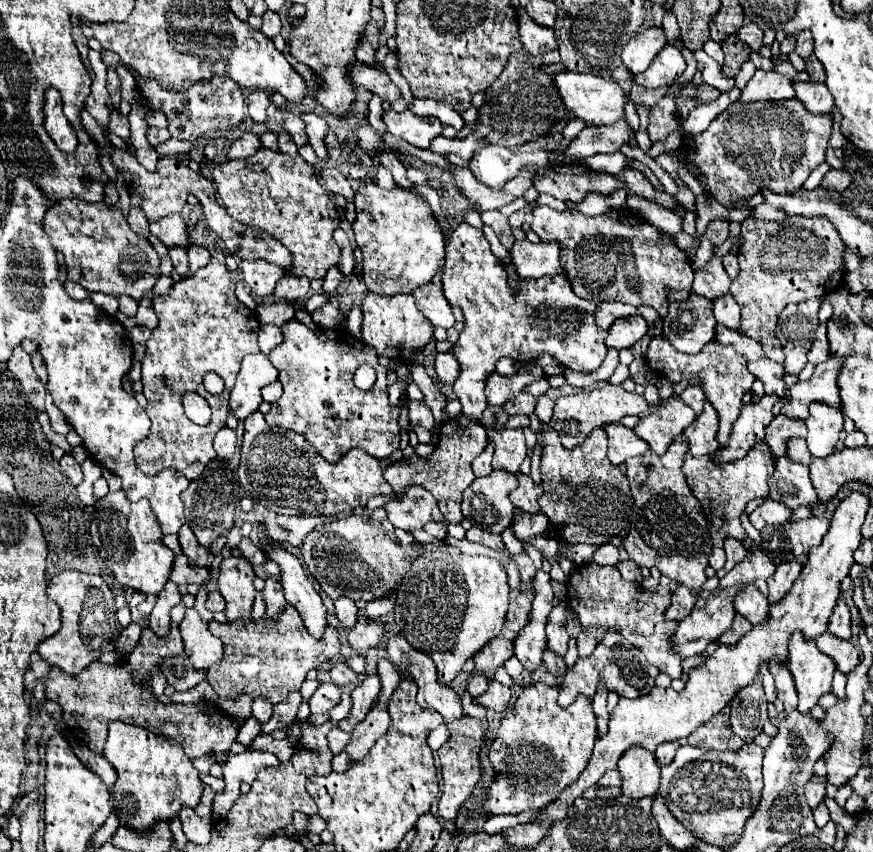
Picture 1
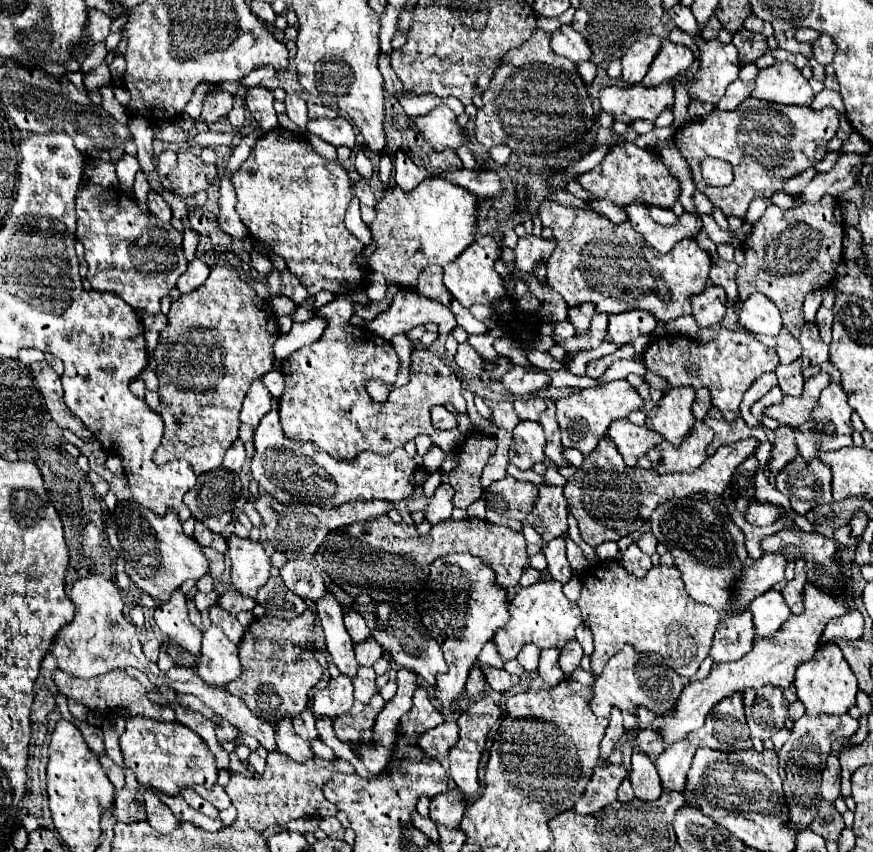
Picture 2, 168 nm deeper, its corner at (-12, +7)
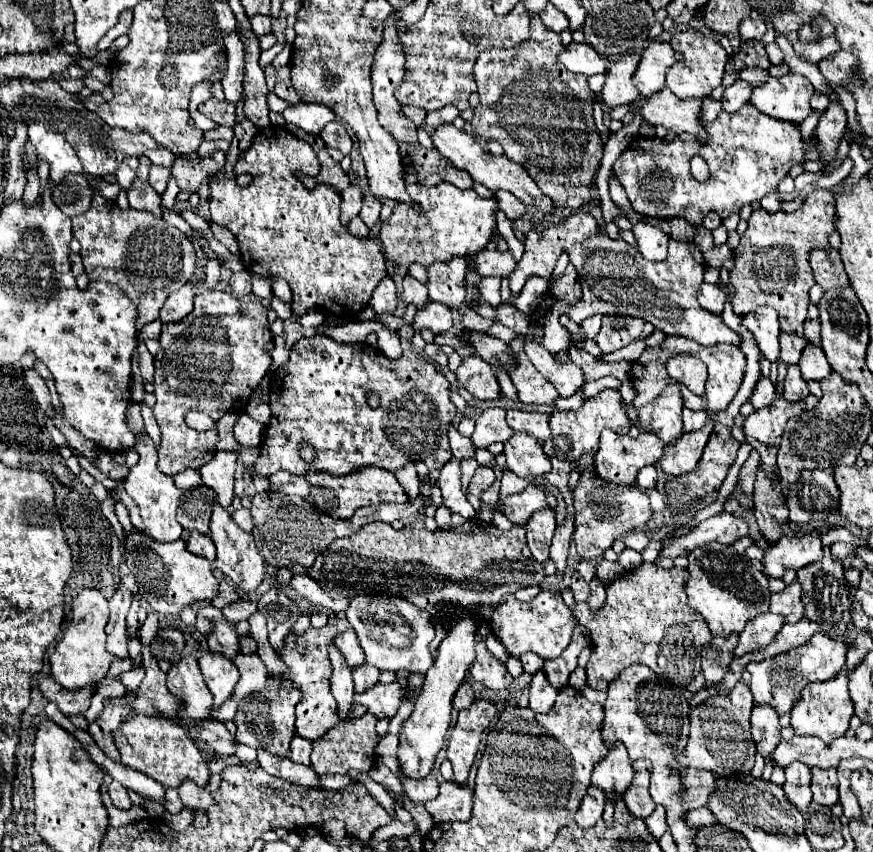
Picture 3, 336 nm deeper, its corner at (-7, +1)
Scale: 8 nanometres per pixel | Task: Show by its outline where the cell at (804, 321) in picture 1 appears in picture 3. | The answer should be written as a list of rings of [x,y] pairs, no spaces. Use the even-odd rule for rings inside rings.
[[[811,343],[803,349],[801,359],[799,359],[799,367],[801,367],[805,381],[821,381],[821,379],[829,377],[829,373],[831,373],[831,367],[829,367],[821,347],[815,347]]]

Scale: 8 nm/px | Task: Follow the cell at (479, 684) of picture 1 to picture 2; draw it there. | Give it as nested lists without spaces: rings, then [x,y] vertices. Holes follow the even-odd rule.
[[[474,665],[474,669],[470,671],[470,677],[466,681],[466,693],[468,693],[468,697],[474,697],[474,695],[482,693],[484,687],[486,687],[486,677],[484,677],[482,669],[478,665]]]

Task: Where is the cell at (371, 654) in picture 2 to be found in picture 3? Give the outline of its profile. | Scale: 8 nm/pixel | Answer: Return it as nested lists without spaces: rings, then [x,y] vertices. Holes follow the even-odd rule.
[[[361,665],[353,669],[353,681],[355,681],[355,693],[363,693],[365,689],[373,687],[379,681],[379,671],[369,665]]]

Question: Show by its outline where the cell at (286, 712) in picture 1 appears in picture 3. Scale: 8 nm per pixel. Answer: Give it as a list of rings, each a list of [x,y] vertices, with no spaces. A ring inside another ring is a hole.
[[[295,735],[293,743],[291,743],[289,759],[295,761],[295,763],[301,763],[301,765],[311,765],[309,755],[311,755],[311,743],[305,743],[305,739],[301,739],[299,735]]]

